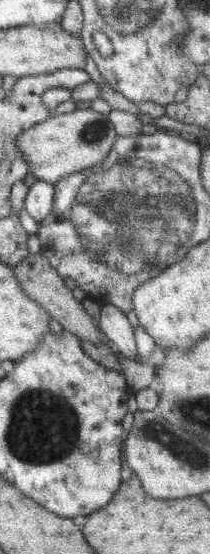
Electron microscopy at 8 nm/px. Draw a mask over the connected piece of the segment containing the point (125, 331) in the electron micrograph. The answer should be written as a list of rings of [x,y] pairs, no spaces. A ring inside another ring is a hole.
[[[101,304],[99,325],[116,352],[125,358],[132,359],[137,355],[135,348],[134,329],[130,327],[125,312],[114,305]]]

